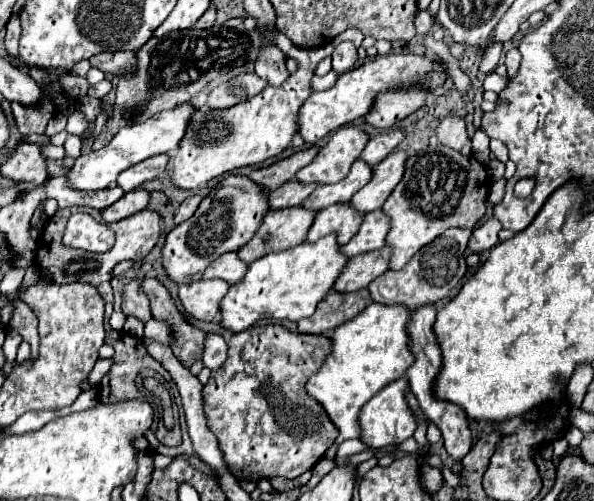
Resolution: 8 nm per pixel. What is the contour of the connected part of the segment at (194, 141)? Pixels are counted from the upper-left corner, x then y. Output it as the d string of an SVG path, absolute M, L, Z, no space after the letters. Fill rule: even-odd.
M267 27L269 38L287 57L293 57L299 63L299 69L289 75L289 79L279 85L267 85L259 95L241 101L229 109L197 109L189 117L187 131L179 143L177 157L173 159L173 173L171 183L179 189L197 189L205 187L211 179L247 167L263 163L269 157L279 155L289 141L297 135L295 115L303 101L311 95L309 81L313 77L315 65L333 53L334 47L329 44L315 49L301 49L295 47L285 35L276 28Z

